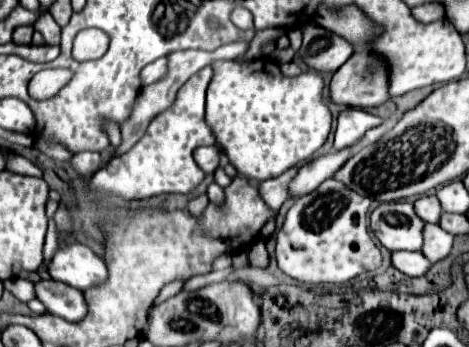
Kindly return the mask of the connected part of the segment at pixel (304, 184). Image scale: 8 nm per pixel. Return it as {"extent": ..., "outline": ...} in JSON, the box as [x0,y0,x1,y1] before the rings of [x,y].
{"extent":[288,148,352,198],"outline":[[[352,148],[340,150],[340,152],[330,152],[322,158],[314,158],[308,164],[298,168],[298,174],[290,180],[288,184],[288,194],[294,198],[306,196],[308,192],[314,192],[316,186],[320,186],[324,180],[332,178],[334,172],[348,160]]]}

